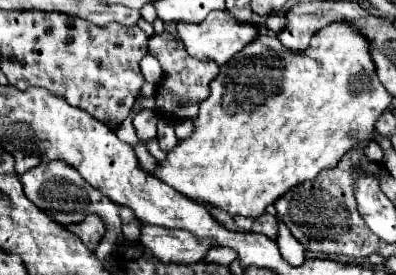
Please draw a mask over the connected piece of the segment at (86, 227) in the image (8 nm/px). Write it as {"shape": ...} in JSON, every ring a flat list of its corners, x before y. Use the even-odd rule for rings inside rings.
{"shape":[[89,214,89,218,85,218,81,224,69,224,69,230,77,234,85,242,85,246,97,248,105,234,105,224,101,222,101,218,97,218,97,214]]}

